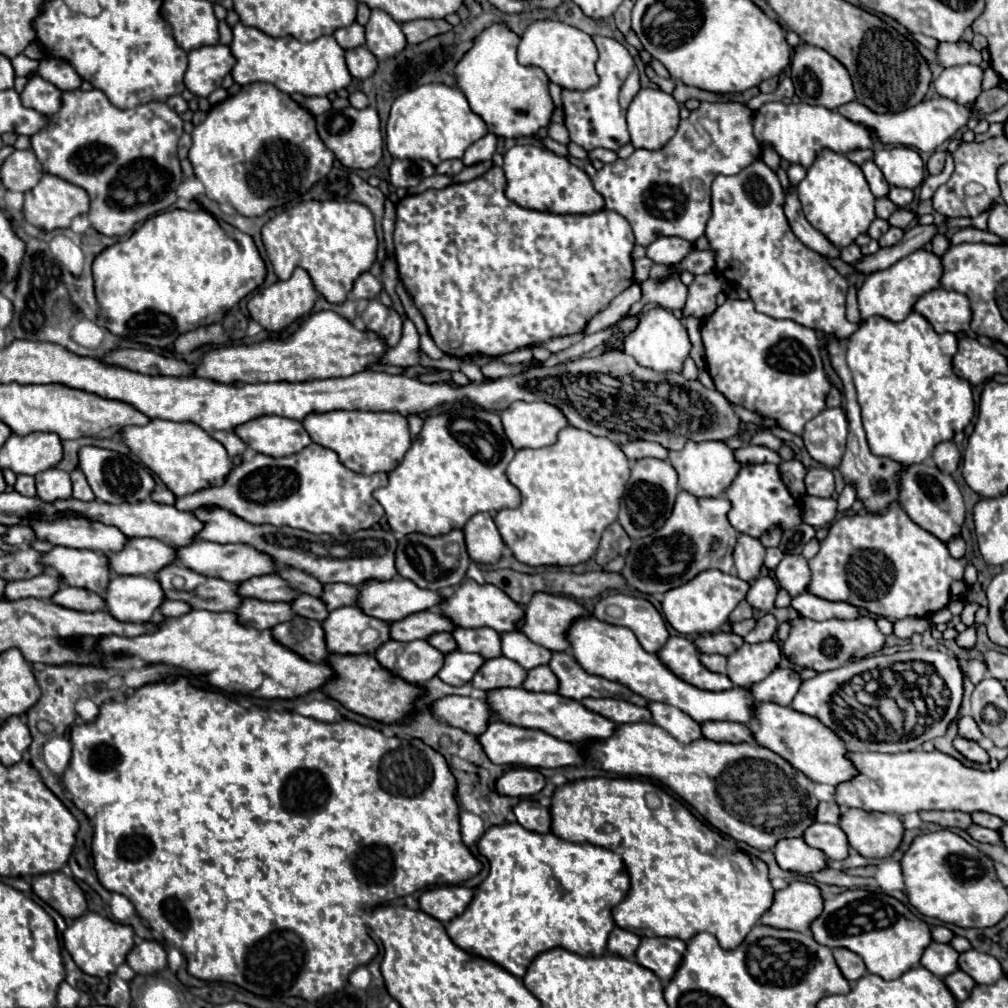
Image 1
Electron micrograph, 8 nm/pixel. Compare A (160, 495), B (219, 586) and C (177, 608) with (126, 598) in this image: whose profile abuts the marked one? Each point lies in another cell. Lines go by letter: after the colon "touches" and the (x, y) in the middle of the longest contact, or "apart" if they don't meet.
A: apart
B: touches (159, 586)
C: touches (158, 607)

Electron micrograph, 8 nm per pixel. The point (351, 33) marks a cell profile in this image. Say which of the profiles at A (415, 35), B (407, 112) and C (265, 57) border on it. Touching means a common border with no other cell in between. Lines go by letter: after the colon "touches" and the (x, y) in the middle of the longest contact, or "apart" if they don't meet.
A: apart
B: apart
C: touches (338, 43)

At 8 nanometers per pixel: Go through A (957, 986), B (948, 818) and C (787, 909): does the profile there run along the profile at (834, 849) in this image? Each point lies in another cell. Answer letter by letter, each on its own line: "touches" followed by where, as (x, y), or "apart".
A: apart
B: apart
C: apart

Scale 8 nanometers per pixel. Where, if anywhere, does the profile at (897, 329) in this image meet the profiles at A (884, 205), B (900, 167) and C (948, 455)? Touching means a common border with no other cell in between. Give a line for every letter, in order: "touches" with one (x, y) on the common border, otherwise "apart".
A: apart
B: apart
C: touches (936, 446)

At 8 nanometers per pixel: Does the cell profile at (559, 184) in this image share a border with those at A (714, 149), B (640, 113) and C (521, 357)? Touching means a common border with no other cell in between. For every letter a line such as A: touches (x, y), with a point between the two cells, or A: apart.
A: touches (598, 193)
B: apart
C: apart

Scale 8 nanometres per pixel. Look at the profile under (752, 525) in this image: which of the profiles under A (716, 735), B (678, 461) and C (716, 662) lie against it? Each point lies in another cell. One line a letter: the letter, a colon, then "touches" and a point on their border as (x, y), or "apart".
A: apart
B: touches (733, 479)
C: apart

